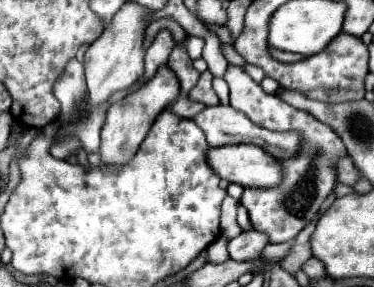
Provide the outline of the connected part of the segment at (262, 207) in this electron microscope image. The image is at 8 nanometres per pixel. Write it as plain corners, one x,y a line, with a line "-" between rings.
229,65
223,77
231,91
231,107
245,113
255,125
271,129
271,131
297,131
301,135
301,149
297,155
289,159
281,159
283,179
279,185
261,189
261,187
245,187
241,205
247,209
253,229
269,235
271,243
291,241
299,235
299,231
317,215
319,207
327,199
327,195
335,189
337,183
337,163
347,155
341,139
321,121
317,121
307,111
299,111
289,107
279,95
265,93
259,83
255,83
243,67

